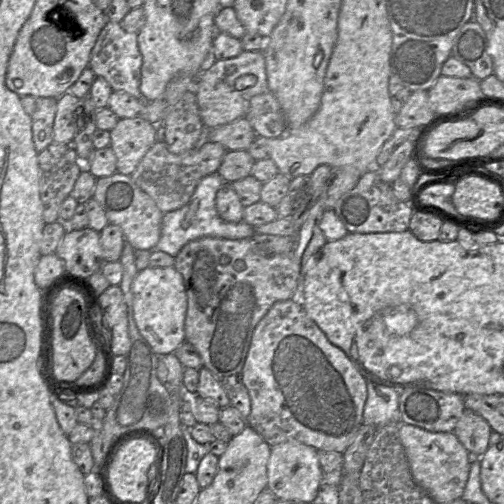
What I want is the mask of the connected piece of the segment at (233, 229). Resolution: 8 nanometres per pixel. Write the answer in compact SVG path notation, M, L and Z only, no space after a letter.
M217 172L208 175L199 182L192 198L185 206L165 213L162 220L161 237L153 250L165 252L176 258L187 243L204 237L230 240L252 238L255 235L254 227L245 221L229 223L222 220L218 215L216 210L216 195L224 184L225 181Z

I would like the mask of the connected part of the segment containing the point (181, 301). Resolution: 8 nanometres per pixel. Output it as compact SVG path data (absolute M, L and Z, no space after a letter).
M148 267L132 283L134 320L142 337L159 357L174 353L185 341L187 295L182 275L173 267Z

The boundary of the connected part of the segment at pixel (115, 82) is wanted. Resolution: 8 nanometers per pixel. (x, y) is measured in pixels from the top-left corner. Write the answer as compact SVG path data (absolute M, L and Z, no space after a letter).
M108 21L91 51L89 68L97 77L103 77L113 91L123 91L145 101L139 89L142 55L138 47L137 34L126 32L120 23Z

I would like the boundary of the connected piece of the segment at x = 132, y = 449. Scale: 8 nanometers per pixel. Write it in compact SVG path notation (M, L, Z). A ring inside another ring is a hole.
M134 439L118 451L108 469L108 480L117 497L132 503L141 503L144 500L148 470L154 456L154 447L144 439Z

